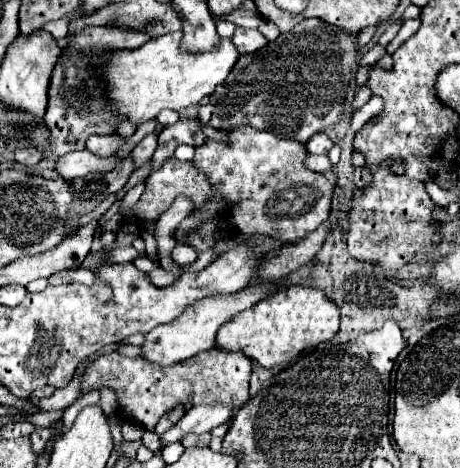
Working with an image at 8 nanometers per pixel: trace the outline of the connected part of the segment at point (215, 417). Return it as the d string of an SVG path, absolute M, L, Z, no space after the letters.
M193 405L185 415L161 435L161 447L171 443L181 443L185 435L195 433L201 435L205 431L211 431L217 425L223 425L227 419L231 419L233 407L209 407L209 405Z

